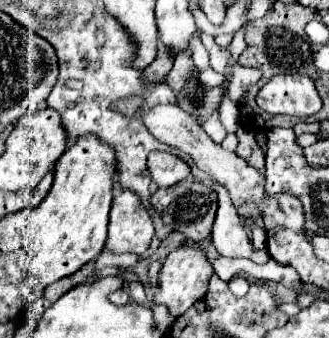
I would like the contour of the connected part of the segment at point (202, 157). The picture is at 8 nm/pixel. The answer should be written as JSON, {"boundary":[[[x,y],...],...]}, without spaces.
{"boundary":[[[159,105],[155,107],[151,113],[147,113],[145,121],[143,121],[151,133],[167,143],[173,145],[177,149],[181,149],[183,153],[191,155],[191,159],[195,161],[195,165],[209,173],[213,177],[213,181],[217,181],[219,185],[223,185],[229,191],[229,197],[239,213],[239,217],[245,221],[249,219],[255,227],[261,227],[263,223],[263,231],[267,233],[273,227],[287,227],[293,231],[305,231],[305,211],[303,211],[303,203],[299,197],[291,195],[291,193],[277,193],[277,195],[269,195],[265,191],[265,175],[251,167],[247,161],[243,161],[237,153],[223,149],[219,143],[215,143],[199,125],[197,121],[185,113],[181,107],[177,105]]]}

